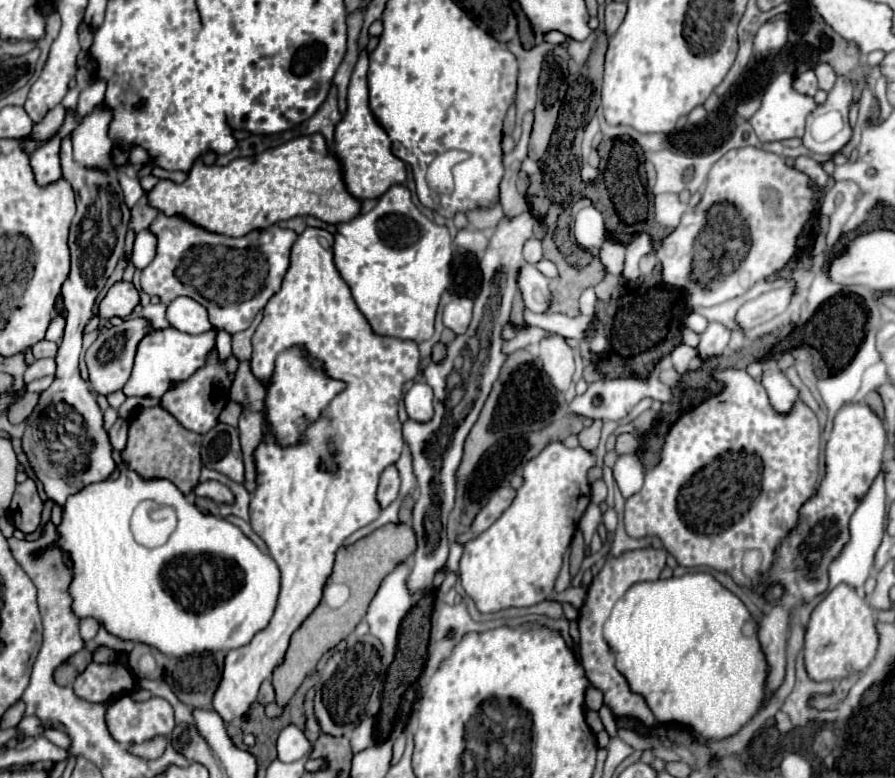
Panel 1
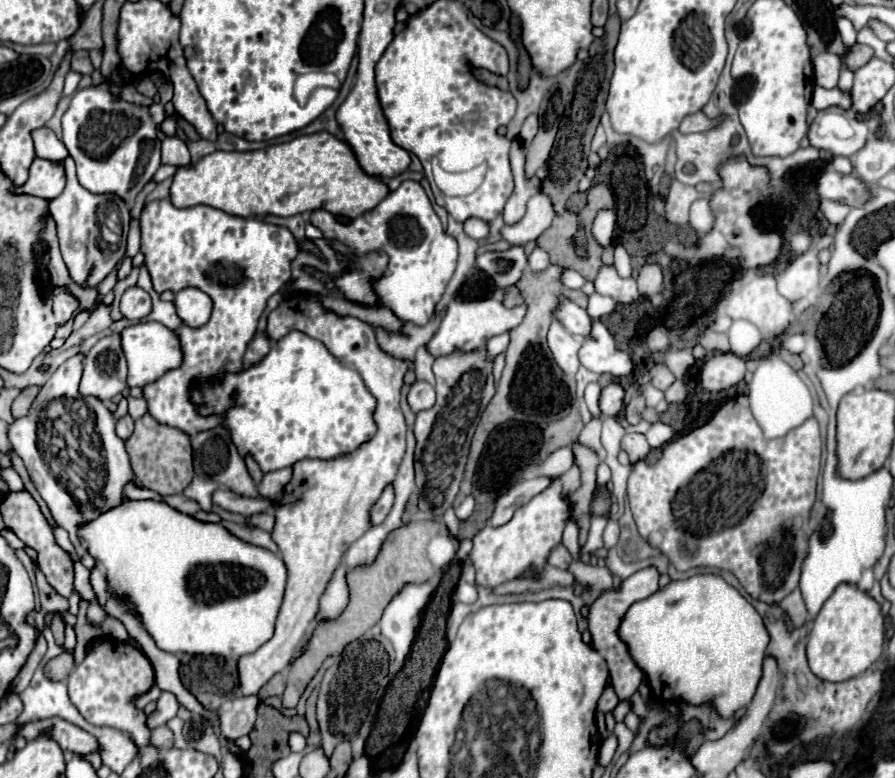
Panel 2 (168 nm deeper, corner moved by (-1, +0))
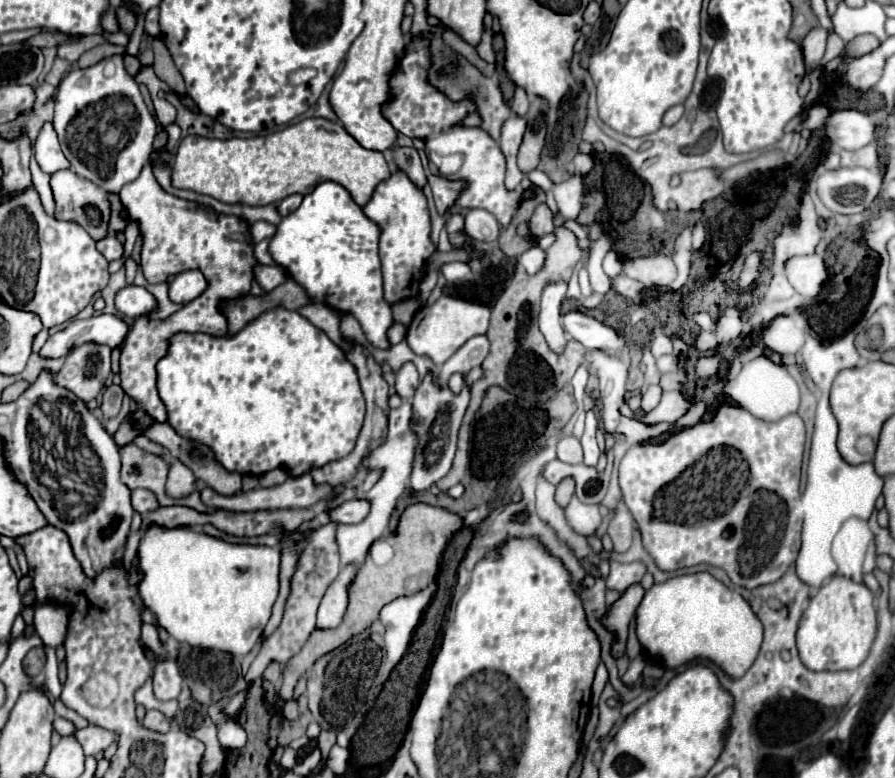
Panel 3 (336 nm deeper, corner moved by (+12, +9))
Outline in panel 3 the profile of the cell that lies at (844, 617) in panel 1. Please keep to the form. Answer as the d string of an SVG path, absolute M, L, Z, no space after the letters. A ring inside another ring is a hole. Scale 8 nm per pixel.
M833 576L829 582L825 582L809 600L809 606L805 608L801 616L801 624L797 630L797 648L803 664L809 670L851 670L857 668L869 654L869 648L877 634L877 612L873 604L875 596L863 582L853 582L845 576Z

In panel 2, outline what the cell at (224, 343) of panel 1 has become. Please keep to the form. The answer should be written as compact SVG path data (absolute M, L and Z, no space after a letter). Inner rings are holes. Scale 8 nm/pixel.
M182 289L176 293L174 299L176 313L182 319L186 327L202 327L210 319L212 311L212 301L206 293L200 293L200 289Z

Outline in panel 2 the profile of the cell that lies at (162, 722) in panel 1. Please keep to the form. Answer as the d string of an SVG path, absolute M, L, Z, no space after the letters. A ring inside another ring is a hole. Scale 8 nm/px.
M164 691L164 693L160 695L158 703L156 703L154 713L150 713L148 719L146 719L148 729L156 729L156 727L160 727L160 725L166 725L166 723L176 715L178 707L180 707L180 703L176 701L176 697L174 697L172 693L166 693L166 691Z

